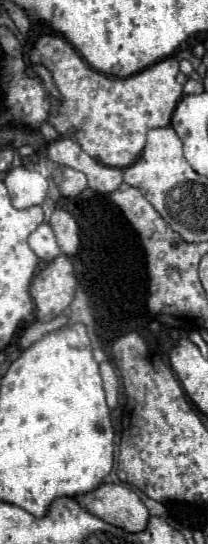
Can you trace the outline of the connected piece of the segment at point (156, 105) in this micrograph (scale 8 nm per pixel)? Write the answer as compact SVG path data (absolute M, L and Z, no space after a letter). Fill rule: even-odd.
M42 34L30 49L29 59L33 65L42 64L50 70L62 94L62 106L48 118L48 124L52 124L60 136L72 134L86 154L106 166L126 168L134 164L142 152L142 140L148 130L168 126L182 98L182 86L176 82L178 60L174 56L128 78L116 78L88 66L62 34Z

